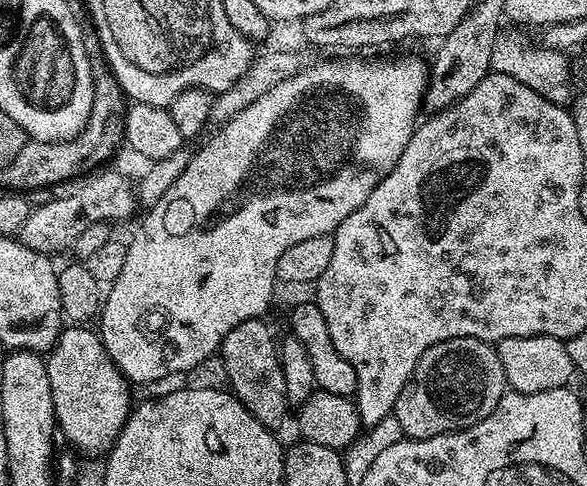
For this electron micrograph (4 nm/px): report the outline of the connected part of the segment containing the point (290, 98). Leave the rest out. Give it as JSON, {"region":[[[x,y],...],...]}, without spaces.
{"region":[[[400,56],[397,60],[320,60],[317,64],[301,67],[290,78],[278,82],[274,90],[266,90],[258,102],[250,102],[246,110],[236,116],[223,121],[220,128],[197,152],[193,151],[188,157],[186,170],[178,174],[178,182],[158,198],[153,208],[147,209],[143,214],[144,221],[136,228],[132,240],[127,241],[126,262],[118,278],[107,289],[102,300],[102,307],[98,317],[98,331],[104,349],[118,366],[120,373],[133,385],[152,384],[155,380],[164,380],[175,372],[186,374],[198,362],[207,356],[217,355],[220,344],[238,326],[238,322],[255,320],[265,315],[264,311],[272,304],[272,284],[276,280],[276,267],[278,258],[282,258],[282,250],[294,246],[294,242],[303,242],[305,238],[314,238],[314,234],[332,234],[341,222],[394,170],[398,158],[402,158],[402,150],[410,142],[413,132],[418,127],[416,115],[422,112],[424,89],[428,84],[429,65],[416,56]]]}

